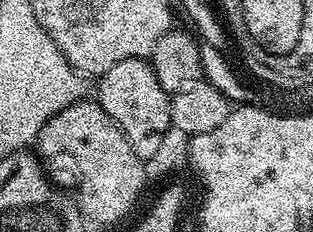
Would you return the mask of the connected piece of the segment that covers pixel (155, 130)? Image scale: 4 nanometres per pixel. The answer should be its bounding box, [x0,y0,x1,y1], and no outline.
[94,58,173,160]

